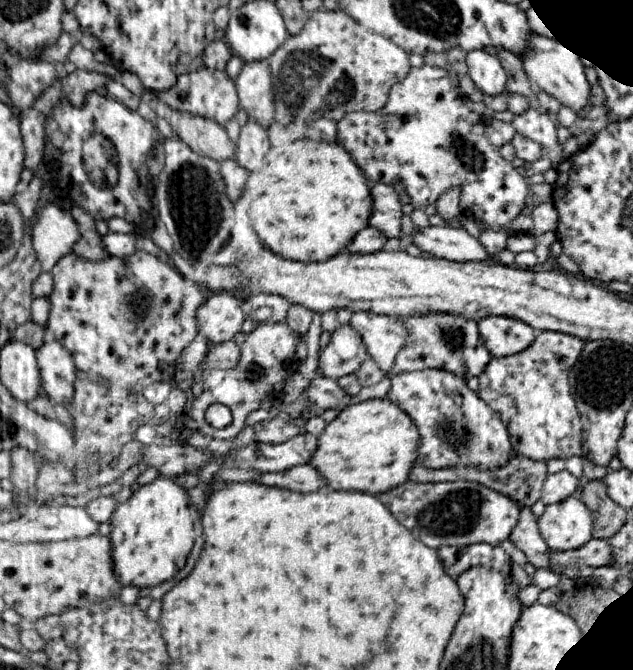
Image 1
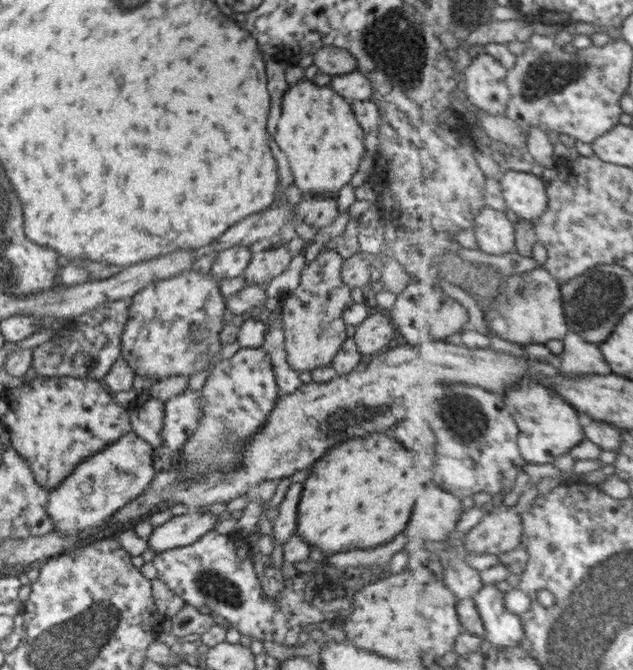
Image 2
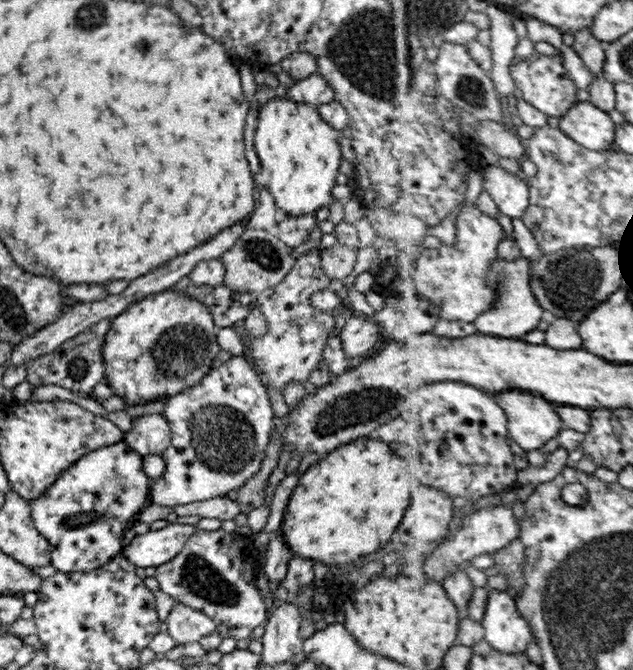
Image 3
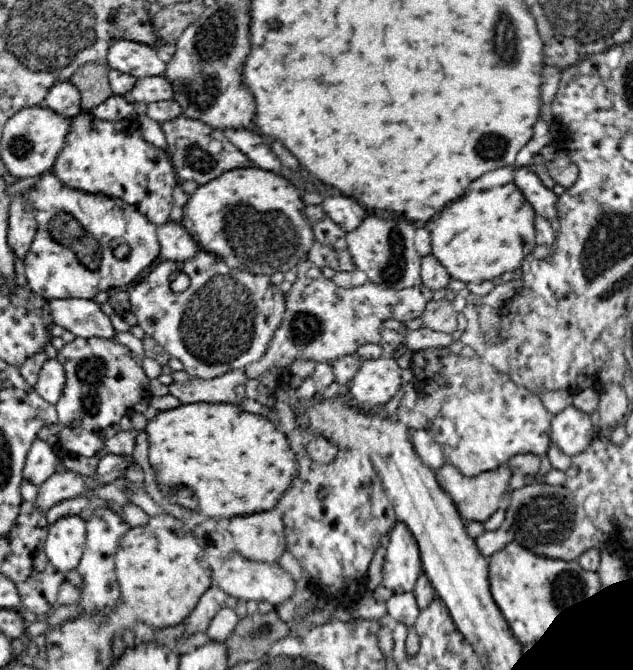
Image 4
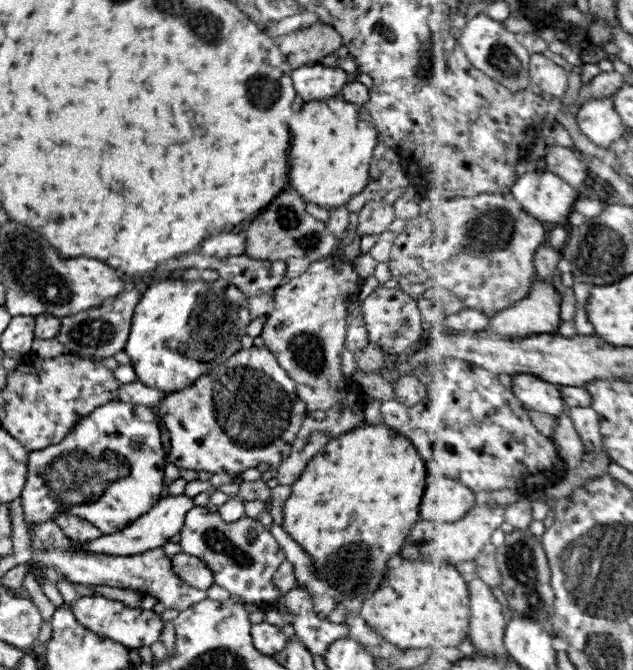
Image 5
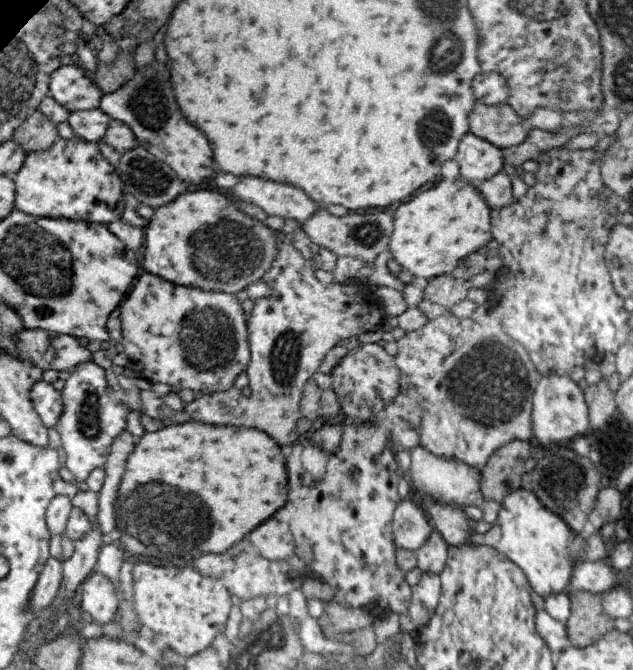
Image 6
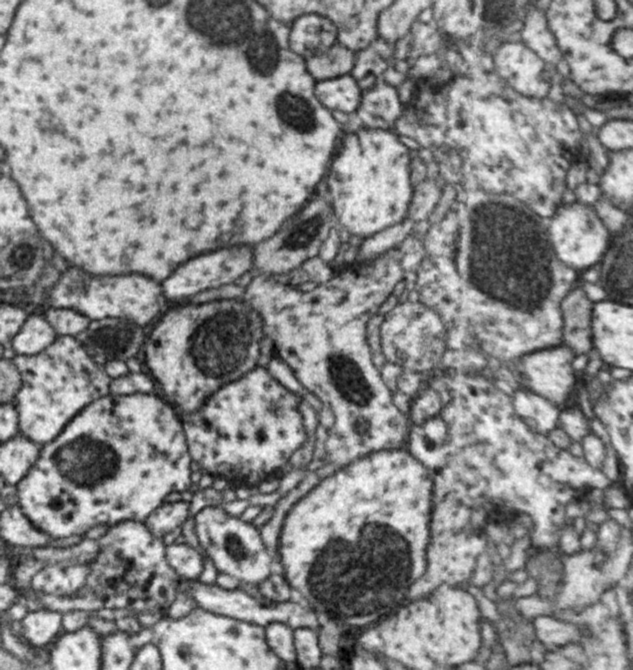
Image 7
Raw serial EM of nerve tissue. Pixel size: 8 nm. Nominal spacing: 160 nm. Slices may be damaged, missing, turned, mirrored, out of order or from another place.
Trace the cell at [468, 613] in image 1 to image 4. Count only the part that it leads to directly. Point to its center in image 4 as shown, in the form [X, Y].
[204, 72]

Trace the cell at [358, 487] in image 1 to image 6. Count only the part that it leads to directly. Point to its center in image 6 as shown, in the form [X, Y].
[201, 238]

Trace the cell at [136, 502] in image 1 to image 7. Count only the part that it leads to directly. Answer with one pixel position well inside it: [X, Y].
[369, 185]

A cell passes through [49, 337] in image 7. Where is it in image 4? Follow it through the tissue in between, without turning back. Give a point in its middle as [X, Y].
[146, 90]

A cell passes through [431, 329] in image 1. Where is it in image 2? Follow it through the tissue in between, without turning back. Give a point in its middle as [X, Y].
[145, 419]

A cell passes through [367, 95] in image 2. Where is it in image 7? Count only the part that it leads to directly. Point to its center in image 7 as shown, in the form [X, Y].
[343, 93]

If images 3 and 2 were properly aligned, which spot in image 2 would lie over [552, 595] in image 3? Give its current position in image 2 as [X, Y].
[550, 609]

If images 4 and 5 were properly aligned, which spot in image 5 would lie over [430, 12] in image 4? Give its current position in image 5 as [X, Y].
[118, 56]

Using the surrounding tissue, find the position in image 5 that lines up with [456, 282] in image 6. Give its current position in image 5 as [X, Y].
[385, 189]

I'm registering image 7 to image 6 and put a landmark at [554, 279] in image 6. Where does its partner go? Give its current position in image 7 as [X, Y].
[486, 132]

